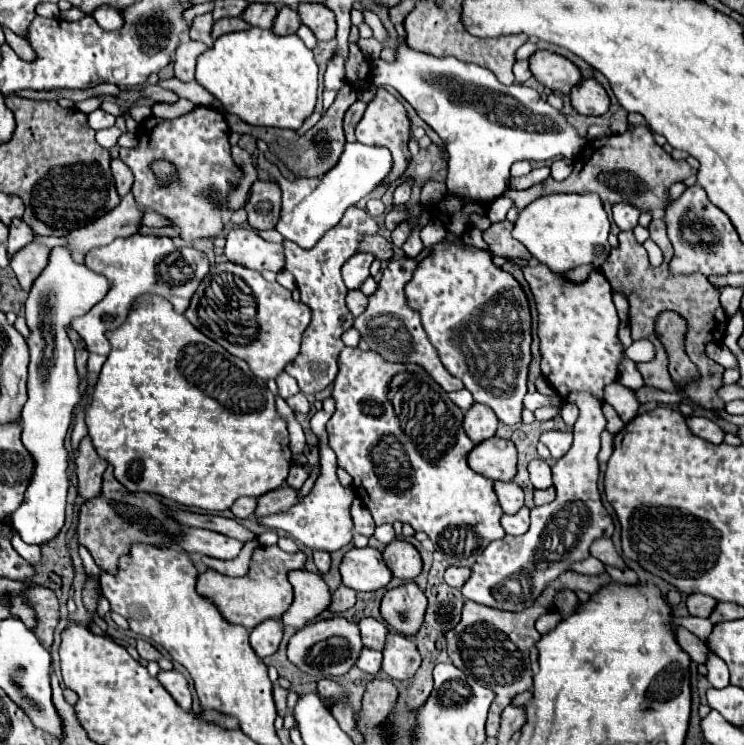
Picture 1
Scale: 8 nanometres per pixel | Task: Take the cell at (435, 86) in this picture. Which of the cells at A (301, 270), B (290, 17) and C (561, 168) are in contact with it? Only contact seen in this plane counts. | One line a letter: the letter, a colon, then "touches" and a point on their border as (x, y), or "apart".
A: apart
B: apart
C: touches (567, 157)

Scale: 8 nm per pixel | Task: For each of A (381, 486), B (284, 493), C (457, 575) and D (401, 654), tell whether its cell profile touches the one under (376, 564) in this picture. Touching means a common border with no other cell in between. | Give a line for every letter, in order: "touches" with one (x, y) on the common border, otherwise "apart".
A: apart
B: apart
C: apart
D: apart

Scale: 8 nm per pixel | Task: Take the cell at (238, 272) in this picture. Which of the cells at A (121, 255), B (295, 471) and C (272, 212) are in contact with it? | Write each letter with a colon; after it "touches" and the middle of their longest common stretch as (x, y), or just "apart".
A: touches (197, 287)
B: apart
C: apart

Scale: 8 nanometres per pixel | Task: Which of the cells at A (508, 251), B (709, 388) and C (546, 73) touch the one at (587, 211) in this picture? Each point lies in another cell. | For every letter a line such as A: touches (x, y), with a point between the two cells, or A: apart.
A: touches (520, 242)
B: touches (607, 258)
C: apart

